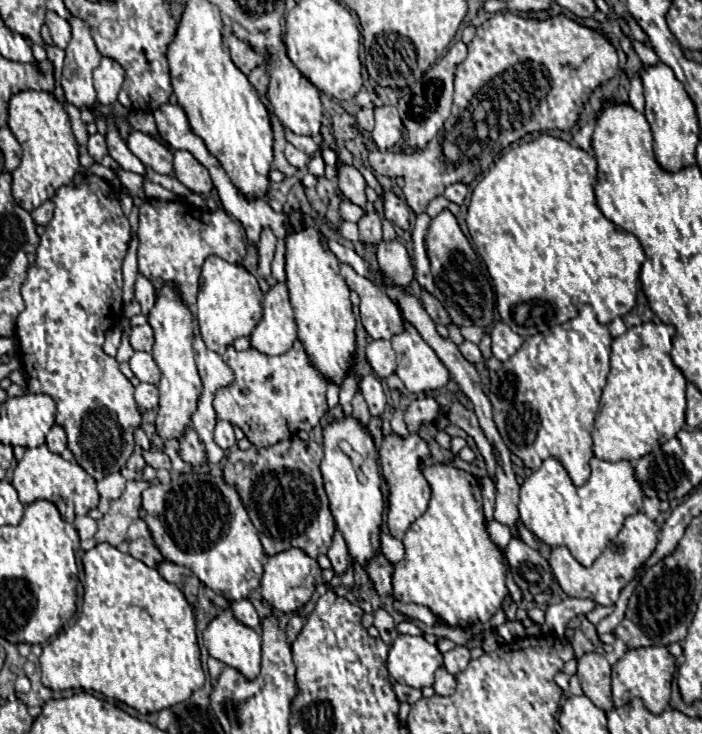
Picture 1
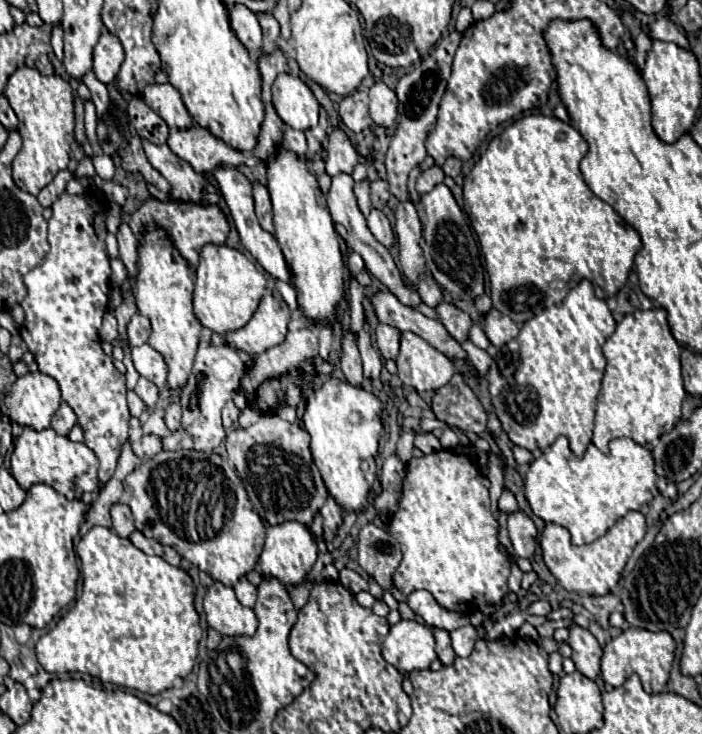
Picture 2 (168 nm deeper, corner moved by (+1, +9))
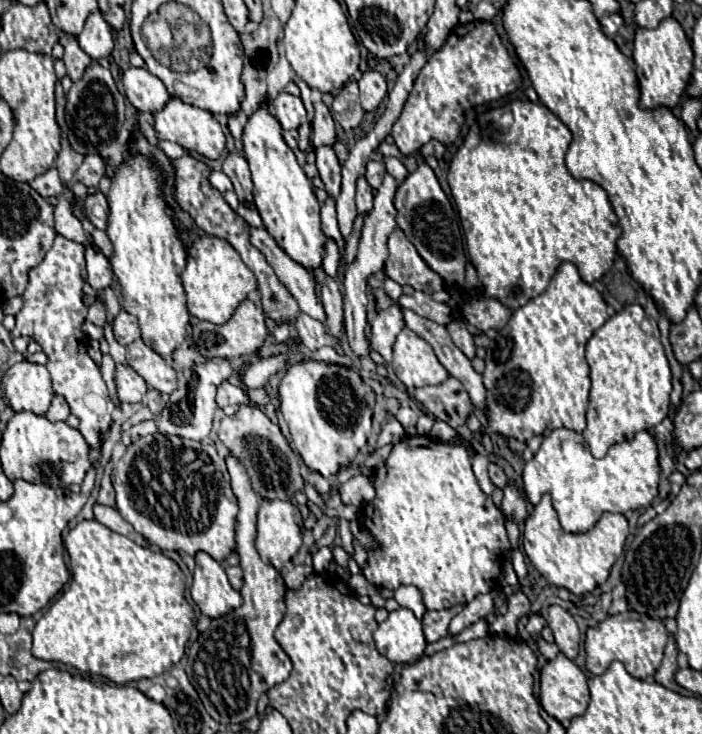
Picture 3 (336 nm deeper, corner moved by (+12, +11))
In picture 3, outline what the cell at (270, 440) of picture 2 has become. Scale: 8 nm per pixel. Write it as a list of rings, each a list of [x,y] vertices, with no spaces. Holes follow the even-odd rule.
[[[240,405],[236,415],[224,417],[218,429],[218,437],[228,453],[244,465],[252,481],[252,491],[256,491],[260,499],[294,501],[296,491],[304,491],[304,479],[300,475],[300,463],[294,449],[282,435],[278,423],[268,419],[266,413],[262,413],[258,407]]]

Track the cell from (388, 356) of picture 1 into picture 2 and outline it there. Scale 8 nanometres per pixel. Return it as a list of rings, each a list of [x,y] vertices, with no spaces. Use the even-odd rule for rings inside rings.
[[[385,323],[377,325],[375,341],[383,359],[395,359],[399,355],[399,337],[401,337],[401,331],[397,327],[391,327]]]

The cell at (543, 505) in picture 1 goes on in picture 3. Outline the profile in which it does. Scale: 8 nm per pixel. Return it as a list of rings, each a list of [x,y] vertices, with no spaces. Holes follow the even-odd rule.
[[[554,429],[544,437],[540,449],[524,465],[522,481],[528,503],[538,505],[542,495],[550,493],[562,529],[568,533],[586,533],[606,511],[626,513],[630,509],[648,507],[658,495],[658,471],[658,449],[654,435],[646,431],[612,445],[602,459],[594,459],[588,443],[578,433]]]

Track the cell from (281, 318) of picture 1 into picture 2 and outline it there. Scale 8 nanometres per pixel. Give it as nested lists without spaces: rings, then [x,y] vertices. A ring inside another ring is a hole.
[[[267,291],[249,319],[249,323],[237,331],[227,331],[221,335],[223,343],[235,351],[245,351],[249,355],[259,355],[279,343],[283,343],[287,335],[289,323],[289,307],[285,301],[271,297]]]

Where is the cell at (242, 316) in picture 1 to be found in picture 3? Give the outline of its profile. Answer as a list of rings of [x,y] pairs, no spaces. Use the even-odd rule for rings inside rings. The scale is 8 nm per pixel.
[[[196,237],[188,247],[188,263],[182,271],[182,283],[188,297],[188,311],[200,321],[210,321],[214,325],[226,323],[236,307],[256,289],[254,273],[244,265],[240,255],[232,245],[218,237]]]

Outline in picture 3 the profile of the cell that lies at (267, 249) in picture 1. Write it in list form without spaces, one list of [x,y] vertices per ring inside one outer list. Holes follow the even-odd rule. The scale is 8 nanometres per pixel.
[[[230,153],[224,161],[224,169],[222,169],[232,185],[234,185],[234,191],[238,195],[238,201],[240,203],[254,203],[254,183],[252,183],[252,175],[250,175],[250,169],[248,169],[248,163],[244,159],[244,155],[236,155],[236,153]]]

